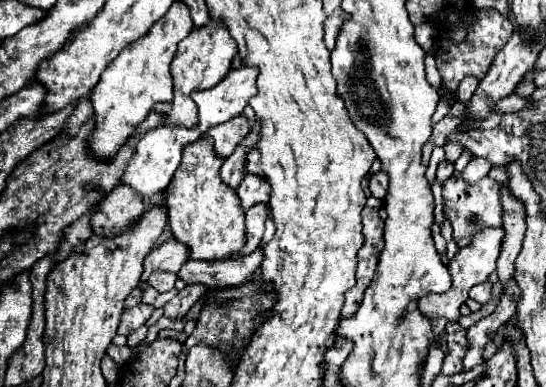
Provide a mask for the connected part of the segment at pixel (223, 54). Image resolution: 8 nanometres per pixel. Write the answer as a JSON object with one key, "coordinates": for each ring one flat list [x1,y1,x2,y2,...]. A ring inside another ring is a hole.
{"coordinates":[[208,21,206,27,194,29,188,37,184,37,178,45,178,51,172,59,170,73,174,79,174,101,170,103,158,103,154,109,156,113,166,115,164,123,168,125,198,125,198,109,190,97,192,91,212,89,226,77,226,73,232,69,232,59,236,55,236,41,230,37,230,33,218,25,216,21]]}

